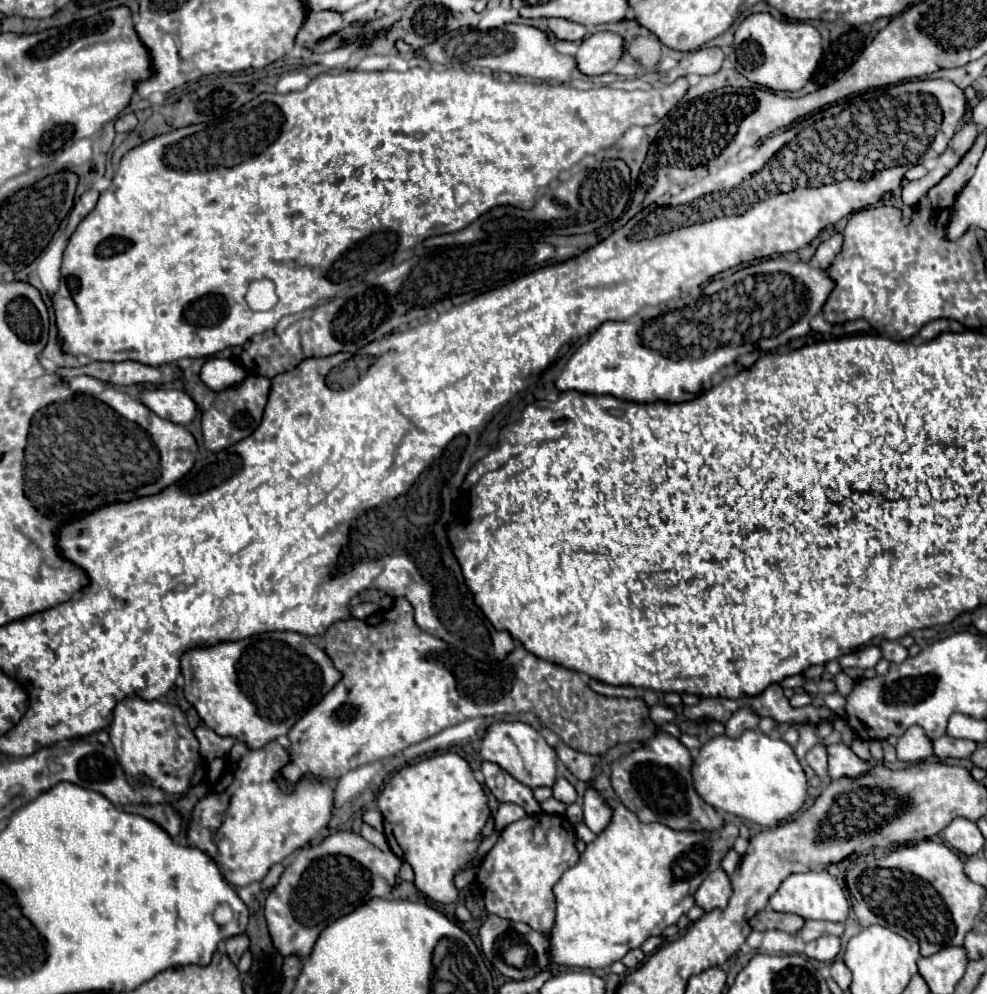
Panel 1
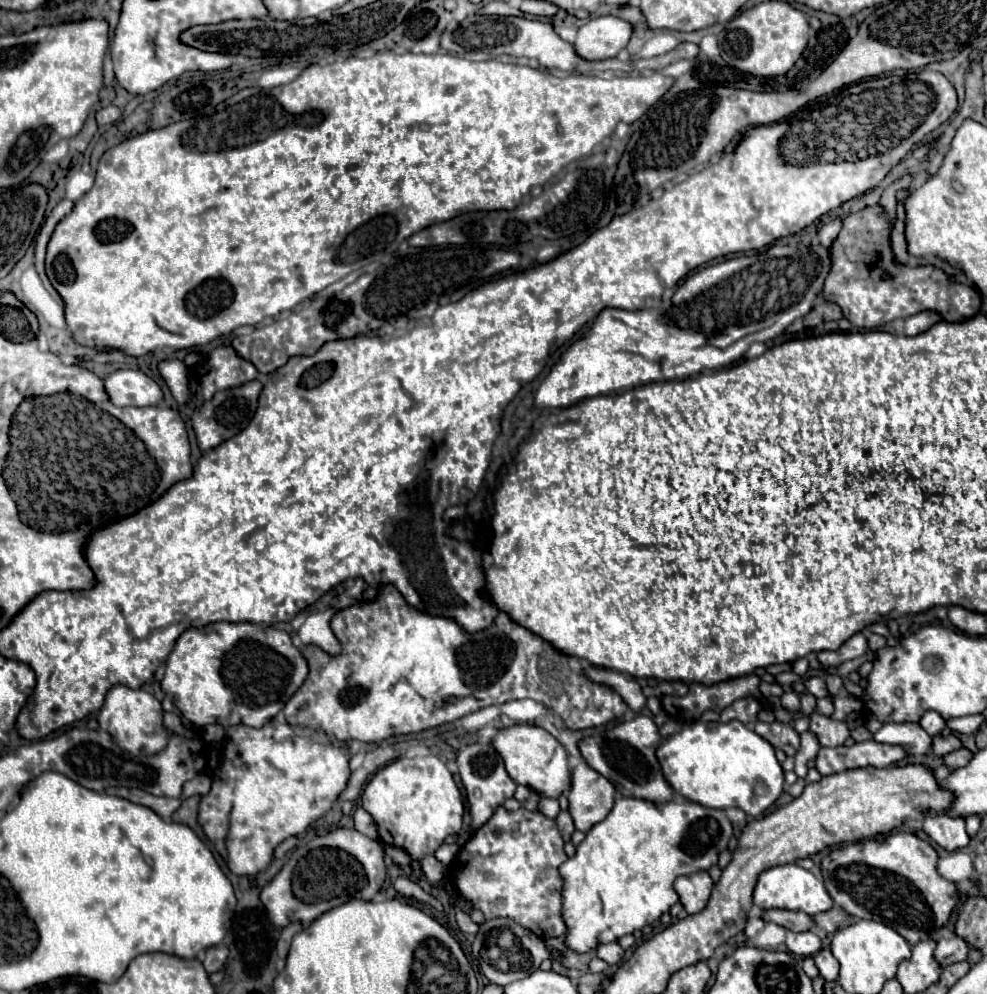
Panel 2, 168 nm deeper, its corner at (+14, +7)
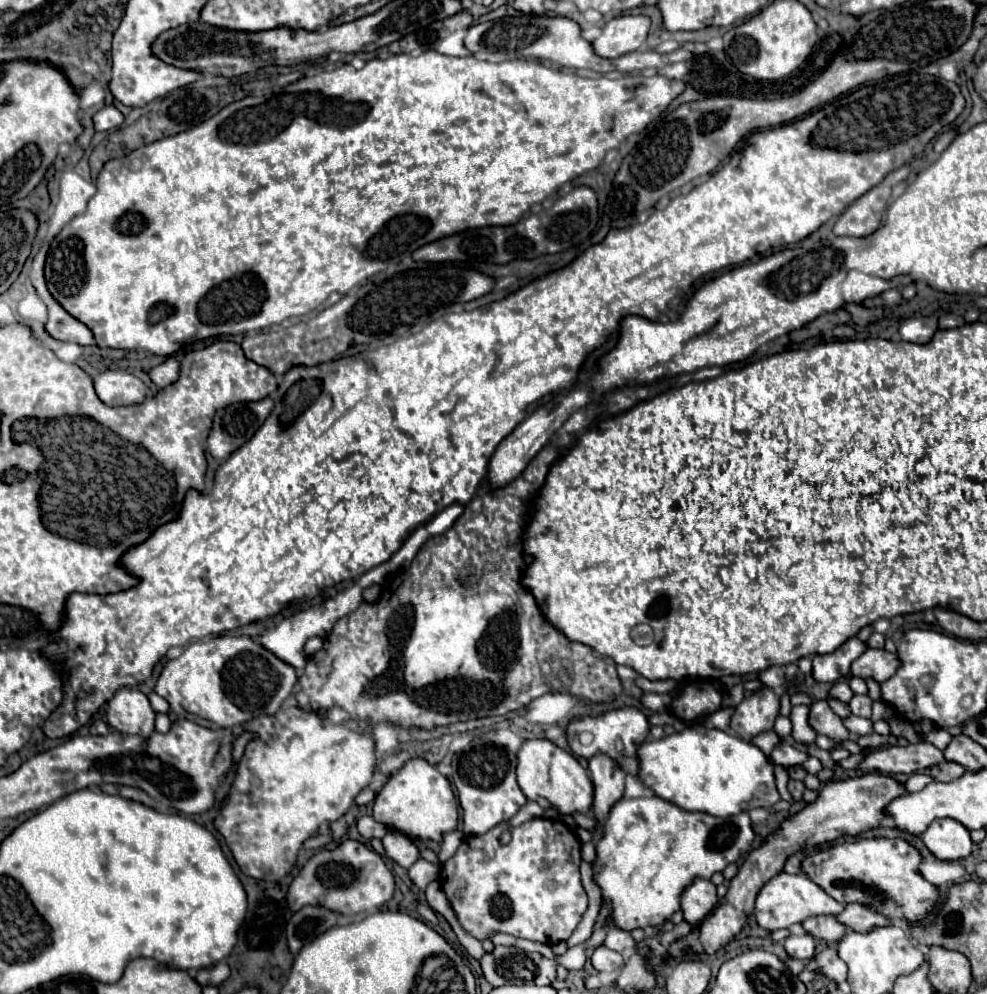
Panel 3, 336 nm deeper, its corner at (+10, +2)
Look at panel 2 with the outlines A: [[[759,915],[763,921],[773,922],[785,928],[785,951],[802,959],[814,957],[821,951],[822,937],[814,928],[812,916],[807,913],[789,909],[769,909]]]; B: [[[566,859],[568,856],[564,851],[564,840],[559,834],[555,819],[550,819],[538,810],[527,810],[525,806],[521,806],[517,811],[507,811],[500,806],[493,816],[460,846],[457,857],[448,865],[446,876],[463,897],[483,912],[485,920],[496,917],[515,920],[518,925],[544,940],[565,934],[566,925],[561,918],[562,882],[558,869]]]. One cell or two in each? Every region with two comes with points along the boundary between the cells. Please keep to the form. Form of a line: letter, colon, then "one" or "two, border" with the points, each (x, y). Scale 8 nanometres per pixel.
A: two, border (814, 929), (800, 931), (786, 930)
B: one

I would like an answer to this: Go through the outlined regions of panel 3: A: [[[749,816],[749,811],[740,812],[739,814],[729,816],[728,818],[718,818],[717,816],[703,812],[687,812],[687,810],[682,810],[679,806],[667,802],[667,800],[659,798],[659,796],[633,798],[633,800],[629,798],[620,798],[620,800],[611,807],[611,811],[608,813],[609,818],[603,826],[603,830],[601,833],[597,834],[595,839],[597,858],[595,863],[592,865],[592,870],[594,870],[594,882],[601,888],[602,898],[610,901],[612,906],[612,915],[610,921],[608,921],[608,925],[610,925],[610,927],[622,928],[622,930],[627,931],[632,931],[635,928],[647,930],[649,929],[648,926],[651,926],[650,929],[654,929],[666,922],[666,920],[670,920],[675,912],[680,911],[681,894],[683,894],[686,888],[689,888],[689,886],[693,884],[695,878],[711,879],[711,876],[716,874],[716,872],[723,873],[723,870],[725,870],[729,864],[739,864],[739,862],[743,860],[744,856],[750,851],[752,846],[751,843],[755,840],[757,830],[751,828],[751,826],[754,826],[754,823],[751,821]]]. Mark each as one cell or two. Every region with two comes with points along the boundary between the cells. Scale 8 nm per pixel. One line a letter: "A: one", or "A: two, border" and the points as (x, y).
A: one

